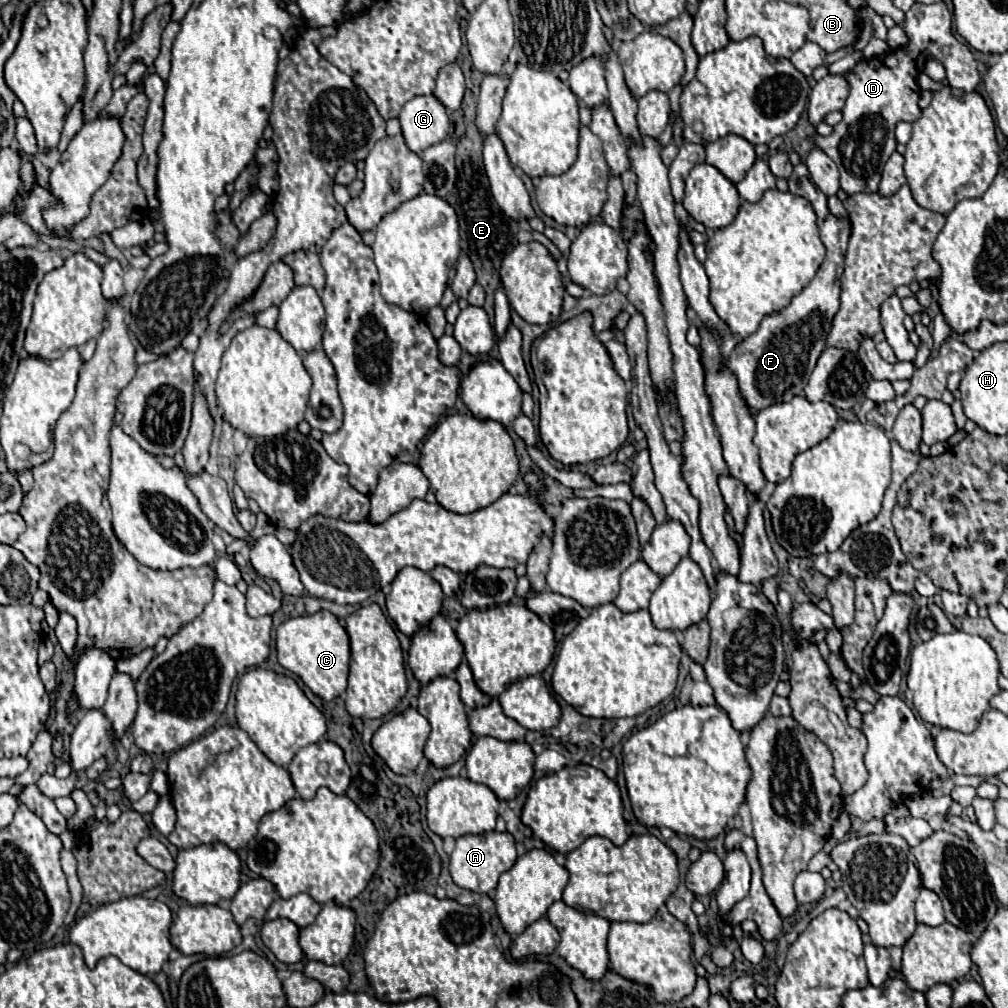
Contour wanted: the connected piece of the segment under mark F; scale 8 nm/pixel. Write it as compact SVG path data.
M828 215L824 221L820 221L820 239L826 245L826 259L820 265L816 277L802 289L800 295L796 295L792 299L792 303L788 307L784 307L782 311L776 311L774 315L766 315L766 319L762 319L762 323L760 323L760 329L756 333L752 333L750 337L742 339L730 353L728 369L738 377L740 391L742 391L750 409L760 411L768 405L790 401L796 395L804 395L804 385L806 385L820 353L826 349L826 337L828 337L832 319L840 307L840 275L844 269L844 253L848 247L848 237L850 237L850 223L846 219Z

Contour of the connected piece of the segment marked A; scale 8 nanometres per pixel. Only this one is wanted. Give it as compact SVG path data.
M488 831L482 835L460 835L456 839L456 847L450 855L450 875L452 881L464 889L470 889L474 893L490 893L496 889L498 877L502 871L508 871L516 863L518 855L514 849L514 837L504 831Z

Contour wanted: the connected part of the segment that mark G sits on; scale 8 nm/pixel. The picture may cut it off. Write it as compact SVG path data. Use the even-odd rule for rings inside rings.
M416 95L402 107L398 119L406 145L414 153L422 153L426 147L444 141L450 131L448 111L434 95Z

